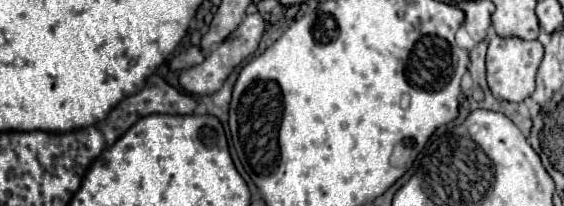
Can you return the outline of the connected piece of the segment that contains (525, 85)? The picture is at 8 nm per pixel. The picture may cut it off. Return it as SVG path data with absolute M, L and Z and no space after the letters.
M496 34L488 36L488 54L486 54L486 70L488 70L488 86L498 100L506 102L522 102L534 90L536 70L542 62L544 46L538 40L520 40L520 38L500 38Z

